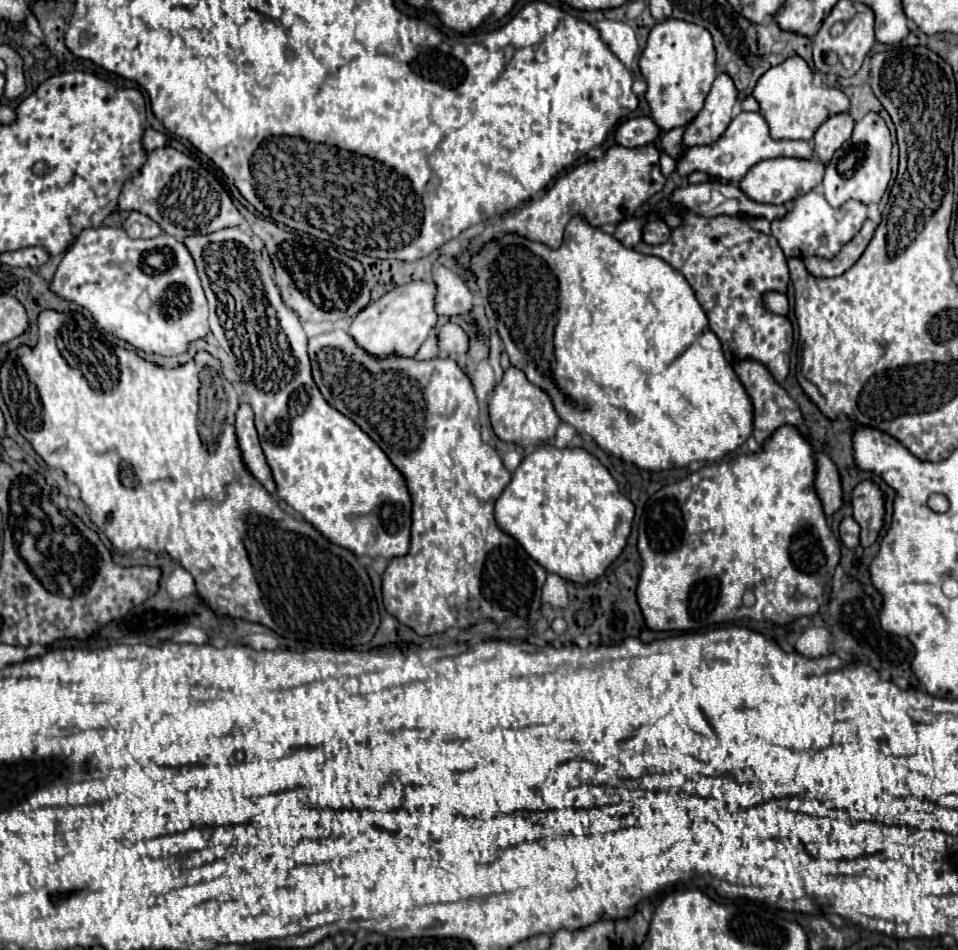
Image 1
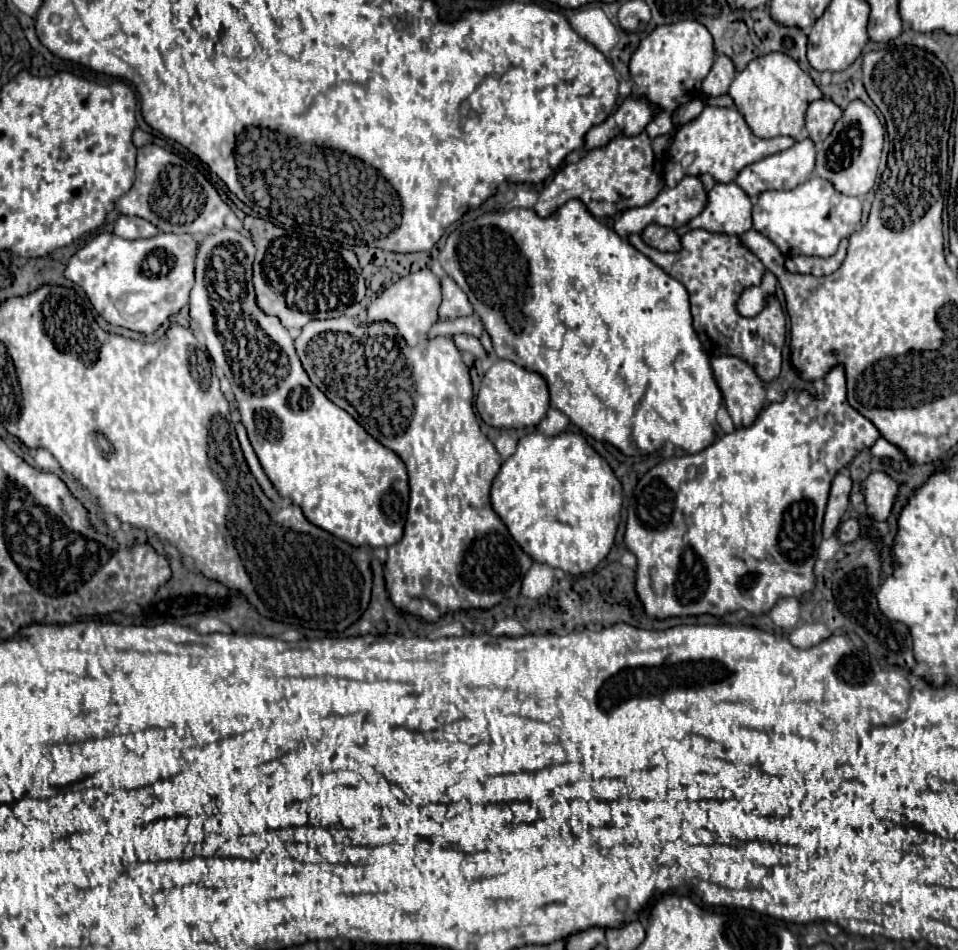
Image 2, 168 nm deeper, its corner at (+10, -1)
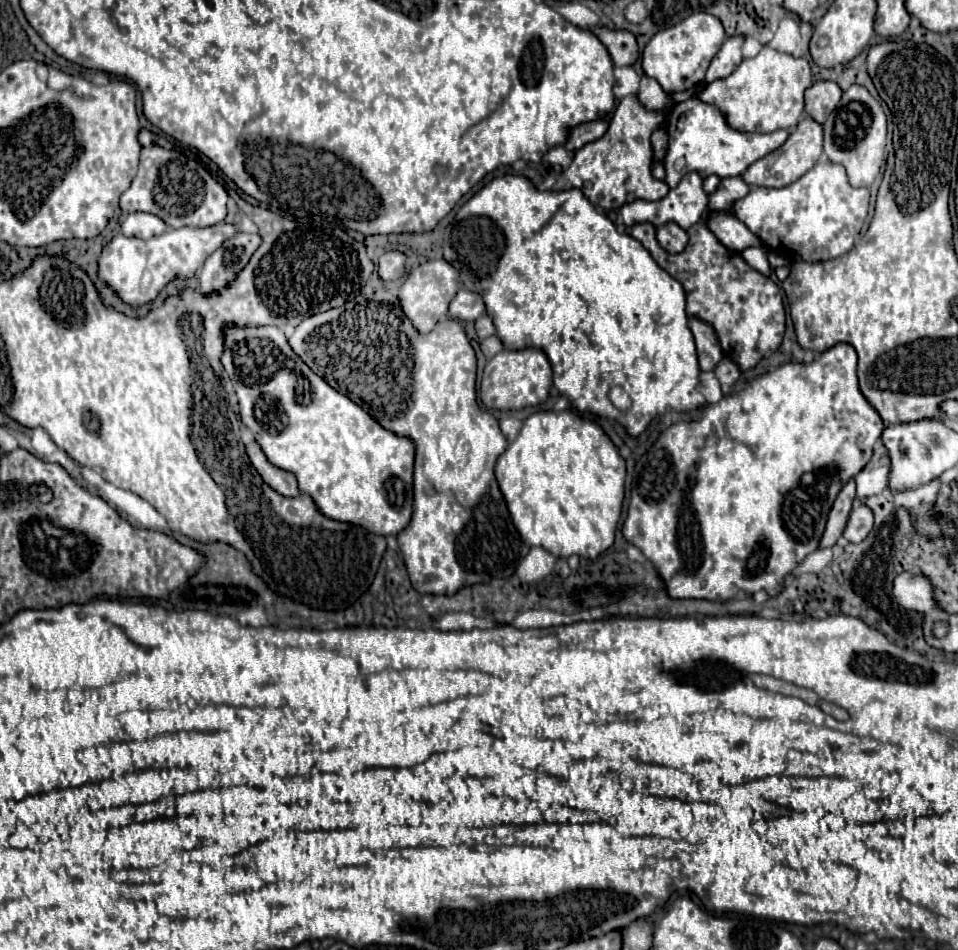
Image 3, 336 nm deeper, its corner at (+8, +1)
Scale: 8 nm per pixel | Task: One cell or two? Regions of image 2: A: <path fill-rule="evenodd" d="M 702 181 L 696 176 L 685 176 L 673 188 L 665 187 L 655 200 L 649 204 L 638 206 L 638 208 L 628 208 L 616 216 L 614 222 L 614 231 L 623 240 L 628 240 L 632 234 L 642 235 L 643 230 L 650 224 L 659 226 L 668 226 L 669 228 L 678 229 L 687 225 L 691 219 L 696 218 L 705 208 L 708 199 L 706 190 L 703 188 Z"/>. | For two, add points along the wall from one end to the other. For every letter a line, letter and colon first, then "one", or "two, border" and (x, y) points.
A: one

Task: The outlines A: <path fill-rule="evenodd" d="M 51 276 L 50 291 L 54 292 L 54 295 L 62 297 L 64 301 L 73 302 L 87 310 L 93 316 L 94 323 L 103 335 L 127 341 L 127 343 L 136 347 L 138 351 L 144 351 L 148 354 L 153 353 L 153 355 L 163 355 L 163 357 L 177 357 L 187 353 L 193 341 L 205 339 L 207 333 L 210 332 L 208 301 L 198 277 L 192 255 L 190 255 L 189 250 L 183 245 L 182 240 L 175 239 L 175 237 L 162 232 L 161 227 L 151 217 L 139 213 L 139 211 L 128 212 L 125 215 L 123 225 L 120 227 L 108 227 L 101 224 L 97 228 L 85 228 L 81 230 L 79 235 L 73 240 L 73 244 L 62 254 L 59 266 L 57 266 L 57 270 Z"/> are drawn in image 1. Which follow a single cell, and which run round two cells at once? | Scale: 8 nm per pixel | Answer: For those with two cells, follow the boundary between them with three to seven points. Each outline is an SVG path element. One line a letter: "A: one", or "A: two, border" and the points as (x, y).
A: two, border (122, 225), (123, 229), (132, 238), (148, 238), (162, 232)

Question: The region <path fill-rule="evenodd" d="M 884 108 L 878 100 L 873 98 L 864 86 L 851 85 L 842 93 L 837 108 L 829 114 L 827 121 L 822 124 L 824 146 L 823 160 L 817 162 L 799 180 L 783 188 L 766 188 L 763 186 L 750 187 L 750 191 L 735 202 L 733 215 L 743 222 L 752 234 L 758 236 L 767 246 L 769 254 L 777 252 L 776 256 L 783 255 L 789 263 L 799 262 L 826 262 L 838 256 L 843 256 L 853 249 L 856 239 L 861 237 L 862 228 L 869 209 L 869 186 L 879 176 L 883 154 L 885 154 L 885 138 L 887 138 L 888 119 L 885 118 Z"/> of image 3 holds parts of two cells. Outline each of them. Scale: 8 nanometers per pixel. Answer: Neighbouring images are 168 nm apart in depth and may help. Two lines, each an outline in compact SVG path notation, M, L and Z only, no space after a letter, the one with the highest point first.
M851 85L845 93L842 93L837 108L829 114L827 121L822 124L824 146L823 158L833 164L840 164L846 170L849 184L852 188L869 188L873 180L879 176L883 154L885 154L885 138L887 138L888 119L885 118L884 108L878 100L873 98L864 86Z
M823 159L789 186L778 189L763 186L750 187L747 196L735 202L733 215L743 222L752 234L761 239L761 242L767 246L769 254L773 255L773 252L777 252L777 257L783 255L789 263L799 262L799 260L826 262L849 252L853 249L856 239L861 237L863 222L867 217L870 204L869 192L868 188L852 188L843 166Z

